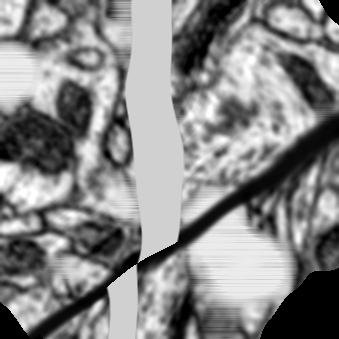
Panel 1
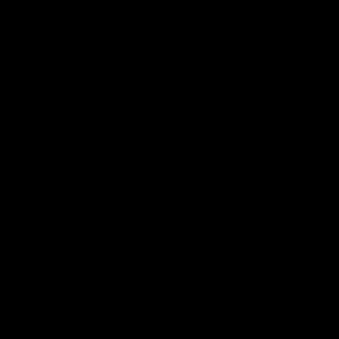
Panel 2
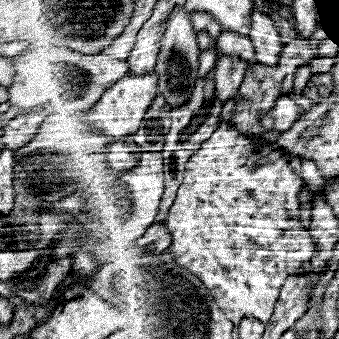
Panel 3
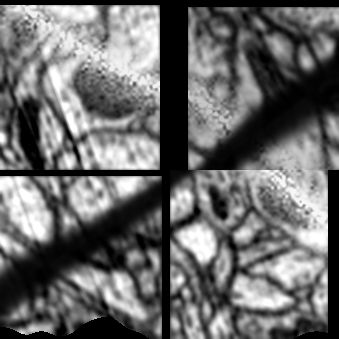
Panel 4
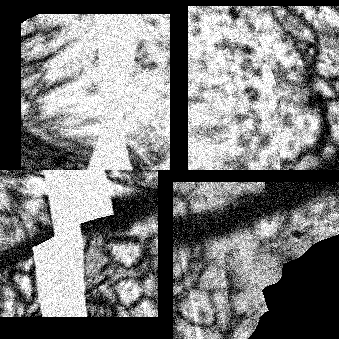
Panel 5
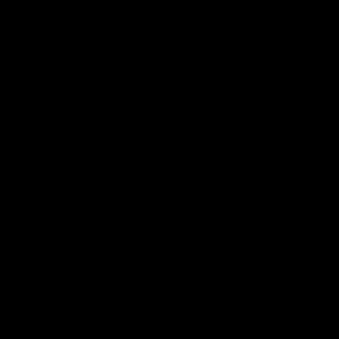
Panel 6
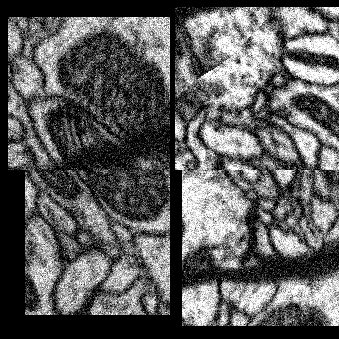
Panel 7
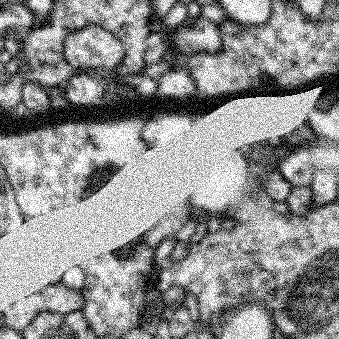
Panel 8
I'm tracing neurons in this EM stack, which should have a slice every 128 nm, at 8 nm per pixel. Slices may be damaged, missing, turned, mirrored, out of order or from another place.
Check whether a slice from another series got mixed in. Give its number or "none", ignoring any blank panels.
8

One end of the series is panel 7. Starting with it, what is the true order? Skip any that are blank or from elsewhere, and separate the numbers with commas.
7, 1, 5, 3, 4

